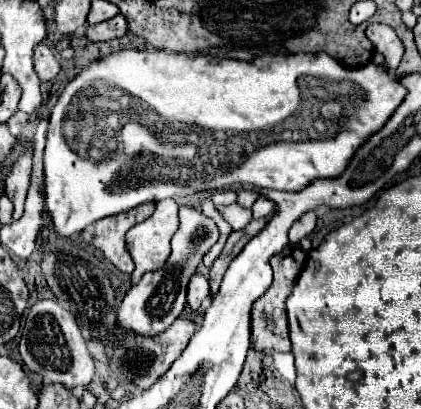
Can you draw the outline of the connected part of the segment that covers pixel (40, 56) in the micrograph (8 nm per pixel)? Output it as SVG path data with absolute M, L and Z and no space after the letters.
M44 42L38 44L34 50L34 68L36 68L36 74L42 82L52 80L60 72L60 64L54 58L54 52Z

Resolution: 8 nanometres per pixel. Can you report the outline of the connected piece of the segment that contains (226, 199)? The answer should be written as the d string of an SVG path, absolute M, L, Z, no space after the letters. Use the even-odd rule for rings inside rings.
M224 190L224 192L216 192L216 196L212 196L214 206L228 206L236 202L236 192L234 190Z

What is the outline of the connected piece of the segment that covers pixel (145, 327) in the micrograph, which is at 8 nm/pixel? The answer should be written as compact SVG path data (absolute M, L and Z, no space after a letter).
M182 206L178 212L180 226L172 236L172 252L166 260L164 270L156 272L146 272L138 284L130 288L130 292L124 296L124 302L120 306L118 322L126 330L134 330L144 336L156 336L164 332L184 310L186 304L186 286L192 278L192 274L198 270L204 254L216 244L220 232L218 226L214 224L212 218L204 216L196 208Z

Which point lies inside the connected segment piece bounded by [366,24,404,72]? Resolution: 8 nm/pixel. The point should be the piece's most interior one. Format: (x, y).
(384, 39)

